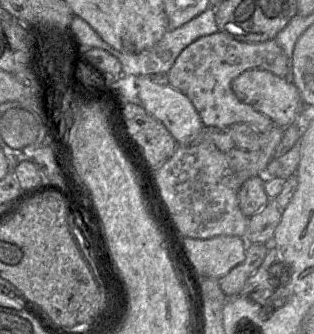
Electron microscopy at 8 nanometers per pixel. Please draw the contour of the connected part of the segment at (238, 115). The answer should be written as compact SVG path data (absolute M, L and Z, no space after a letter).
M218 31L196 39L182 50L168 72L168 84L187 96L198 112L203 126L231 127L236 123L245 123L262 134L275 124L253 106L240 101L231 88L231 82L249 69L263 69L285 78L291 66L275 39L246 43Z

